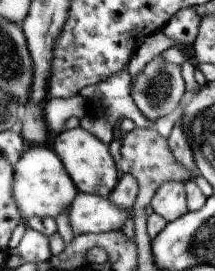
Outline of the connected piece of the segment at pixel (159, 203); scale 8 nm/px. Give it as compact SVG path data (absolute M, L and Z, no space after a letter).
M170 181L163 184L151 202L153 212L162 215L166 222L174 222L189 213L186 183Z

